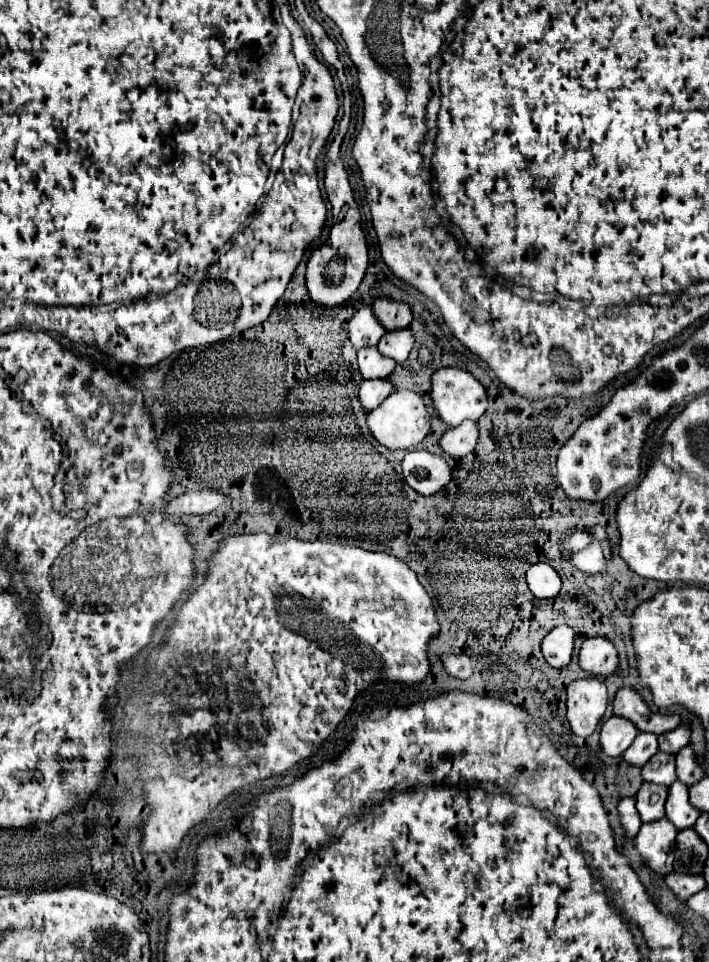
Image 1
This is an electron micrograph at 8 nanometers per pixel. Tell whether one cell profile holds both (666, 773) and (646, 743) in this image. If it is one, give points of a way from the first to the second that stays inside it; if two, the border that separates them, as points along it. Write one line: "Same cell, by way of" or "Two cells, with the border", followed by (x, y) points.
Two cells, with the border (641, 767), (644, 764), (646, 764), (648, 760), (651, 760), (651, 757), (655, 756), (656, 752), (659, 751)

